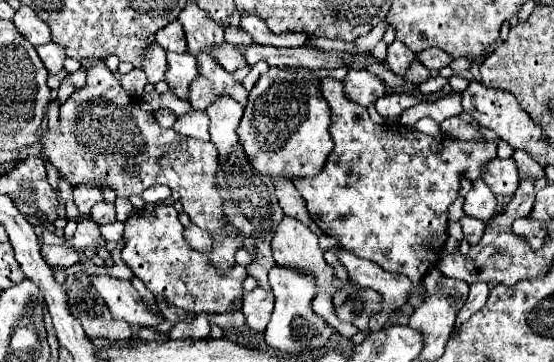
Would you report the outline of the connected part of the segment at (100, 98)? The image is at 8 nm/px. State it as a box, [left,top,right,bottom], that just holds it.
[41,61,243,271]

